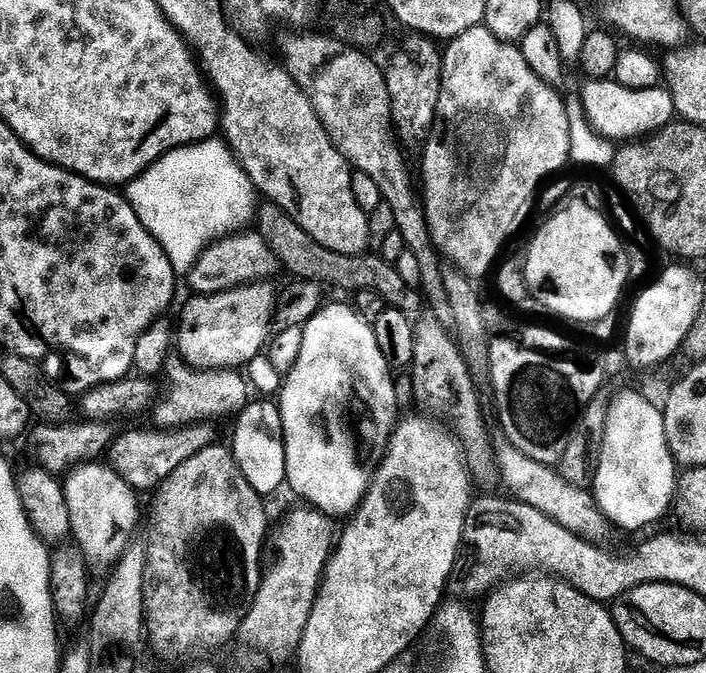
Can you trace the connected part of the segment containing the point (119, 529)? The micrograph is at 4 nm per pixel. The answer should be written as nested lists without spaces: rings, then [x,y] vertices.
[[[93,462],[79,465],[67,473],[64,493],[70,510],[72,536],[89,565],[96,566],[99,560],[109,565],[119,561],[129,551],[132,531],[140,520],[136,489],[131,488],[107,463]]]

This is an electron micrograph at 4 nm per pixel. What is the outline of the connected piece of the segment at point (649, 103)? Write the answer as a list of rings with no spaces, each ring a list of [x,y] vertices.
[[[607,78],[587,83],[581,99],[586,117],[597,134],[611,140],[634,140],[651,135],[675,119],[676,107],[667,87],[628,89]]]

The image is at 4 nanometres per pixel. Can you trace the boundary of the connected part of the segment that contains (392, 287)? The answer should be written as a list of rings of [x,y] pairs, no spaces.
[[[263,203],[256,214],[257,231],[271,249],[279,265],[285,268],[295,279],[303,282],[321,284],[324,288],[332,287],[342,292],[378,293],[387,307],[398,309],[412,326],[419,325],[425,313],[423,295],[404,280],[403,276],[380,255],[367,252],[359,256],[340,255],[336,251],[326,250],[312,238],[296,222],[292,216],[282,211],[276,204]]]

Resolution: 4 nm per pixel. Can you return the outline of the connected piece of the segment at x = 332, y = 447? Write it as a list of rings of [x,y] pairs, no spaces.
[[[332,304],[321,307],[312,318],[305,324],[304,339],[302,341],[302,352],[298,356],[297,364],[292,370],[283,377],[284,389],[280,392],[280,400],[278,399],[278,407],[280,409],[280,417],[282,418],[282,426],[284,427],[284,445],[286,446],[286,481],[287,487],[292,487],[292,492],[296,496],[301,496],[304,500],[309,500],[311,507],[318,513],[323,513],[329,518],[336,516],[344,516],[348,518],[359,508],[360,503],[364,500],[364,496],[368,493],[368,488],[372,484],[374,475],[374,465],[383,457],[388,441],[392,439],[392,433],[396,431],[398,423],[398,415],[396,416],[396,384],[392,381],[394,376],[393,369],[388,367],[386,359],[378,350],[378,341],[375,337],[375,330],[369,321],[365,320],[355,307],[344,304]]]

